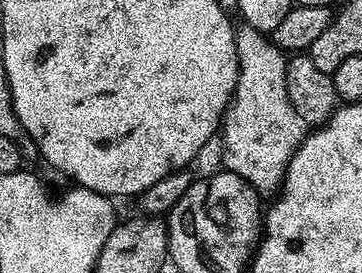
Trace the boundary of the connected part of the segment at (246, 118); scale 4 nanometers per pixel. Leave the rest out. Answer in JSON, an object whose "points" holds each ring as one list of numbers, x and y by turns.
{"points":[[246,23,236,27,235,47,239,76,235,94,221,123,221,164,224,169,245,179,259,193,276,193,286,178,288,165,311,128,289,99,288,55,266,33]]}

